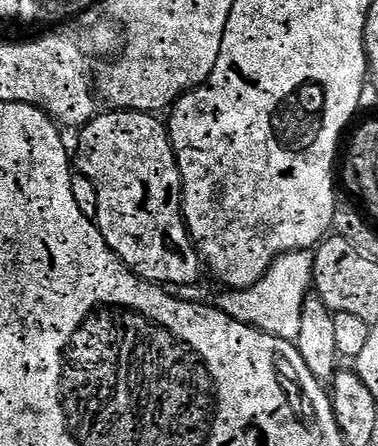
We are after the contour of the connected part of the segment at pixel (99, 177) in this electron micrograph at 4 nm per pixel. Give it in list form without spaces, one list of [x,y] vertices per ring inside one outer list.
[[[135,108],[120,109],[117,113],[97,112],[96,116],[79,130],[80,138],[74,145],[74,165],[96,188],[94,220],[102,239],[114,250],[120,262],[137,277],[161,287],[192,285],[202,273],[200,254],[188,234],[182,208],[180,168],[168,138],[168,126],[159,116],[137,113]]]

